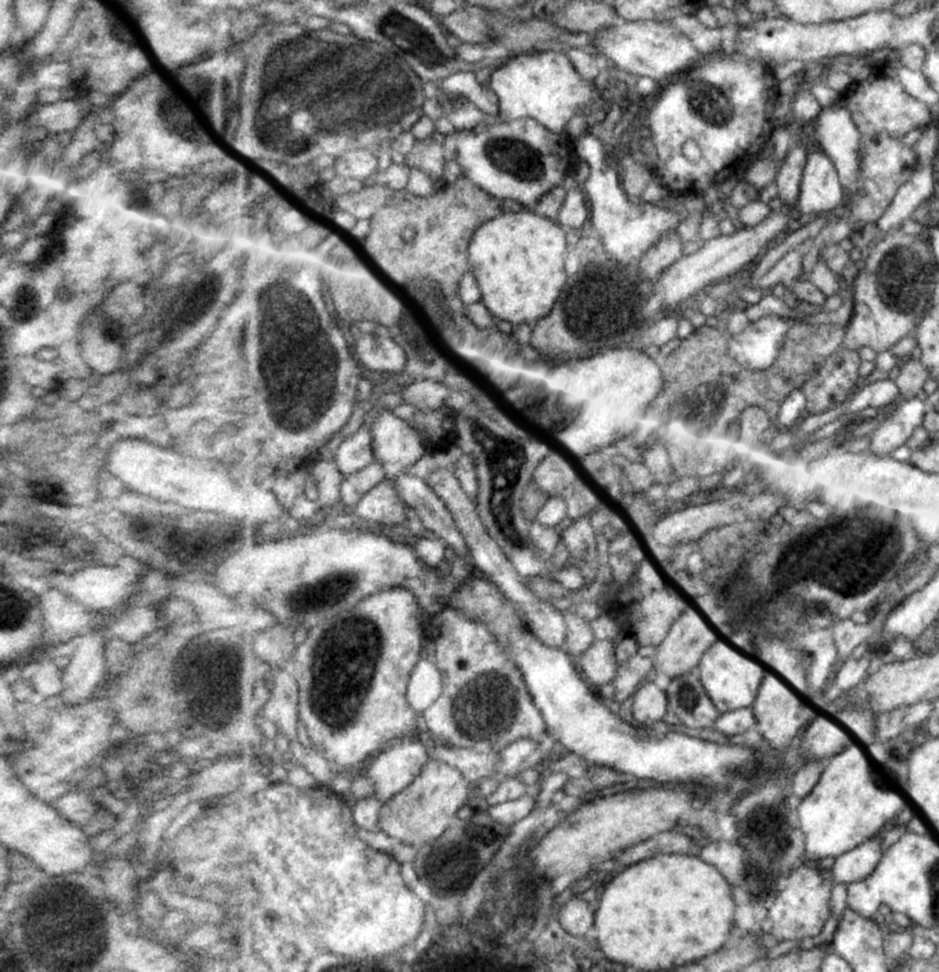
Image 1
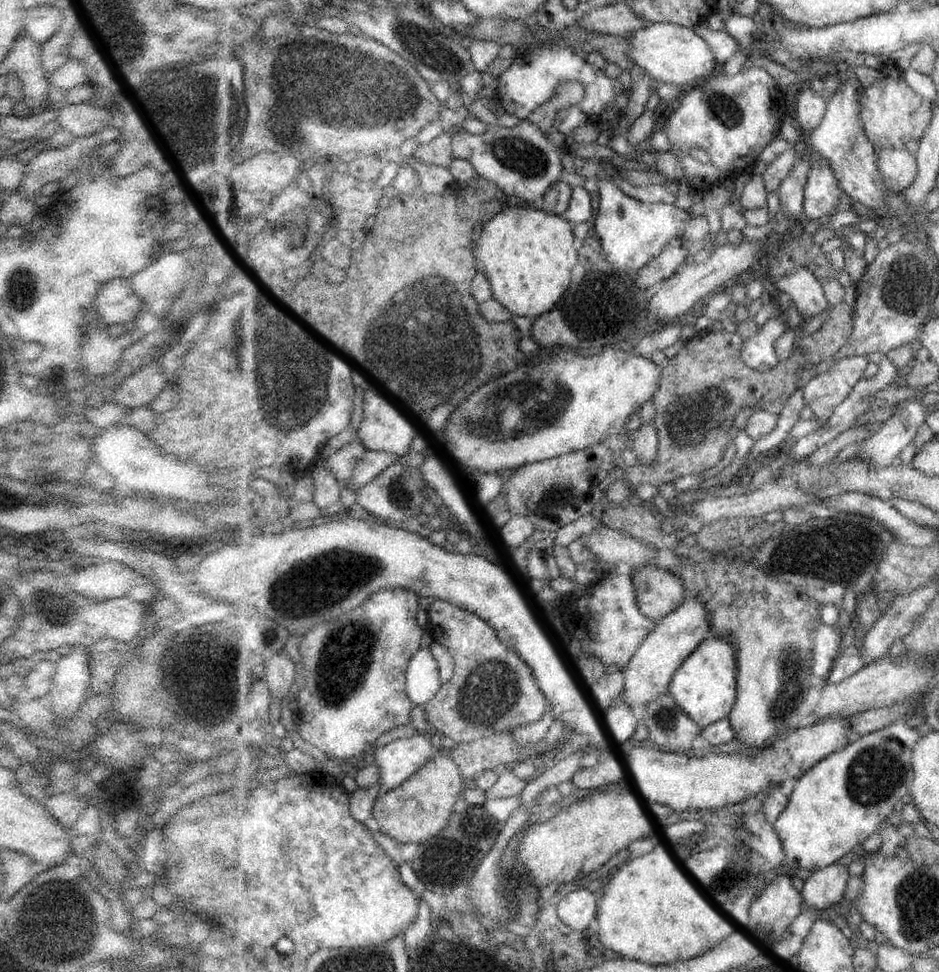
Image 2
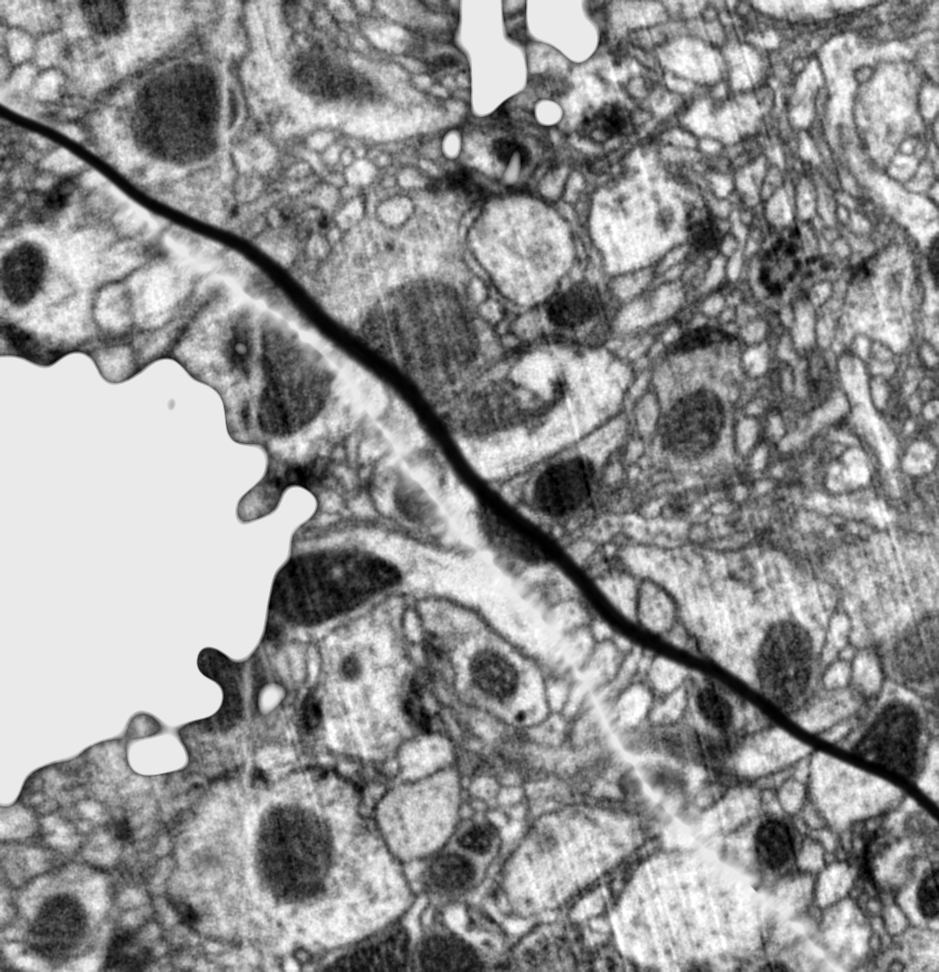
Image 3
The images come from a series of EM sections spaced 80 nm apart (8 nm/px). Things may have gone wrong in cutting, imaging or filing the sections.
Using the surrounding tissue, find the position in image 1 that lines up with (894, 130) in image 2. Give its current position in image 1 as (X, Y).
(886, 128)

